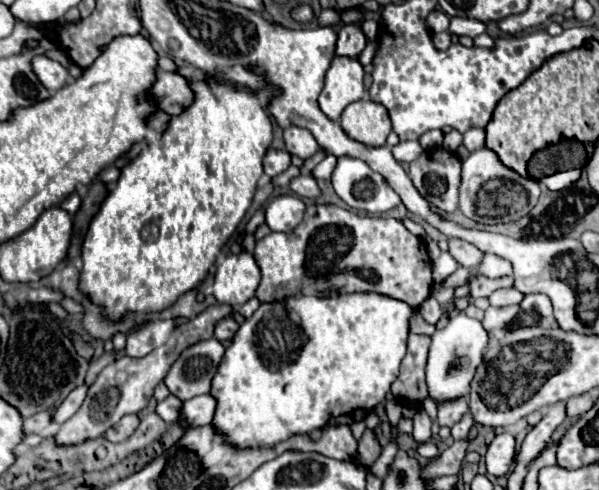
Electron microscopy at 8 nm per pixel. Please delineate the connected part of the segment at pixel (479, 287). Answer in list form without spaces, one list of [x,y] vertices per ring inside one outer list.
[[[472,274],[472,276],[468,278],[468,286],[470,286],[472,296],[478,298],[478,296],[490,296],[494,290],[498,290],[498,288],[510,288],[510,286],[514,286],[514,284],[512,284],[512,278],[510,278],[510,276],[492,280],[492,278],[486,278],[486,276],[482,276],[482,274],[480,274],[480,276],[478,276],[478,274]]]

